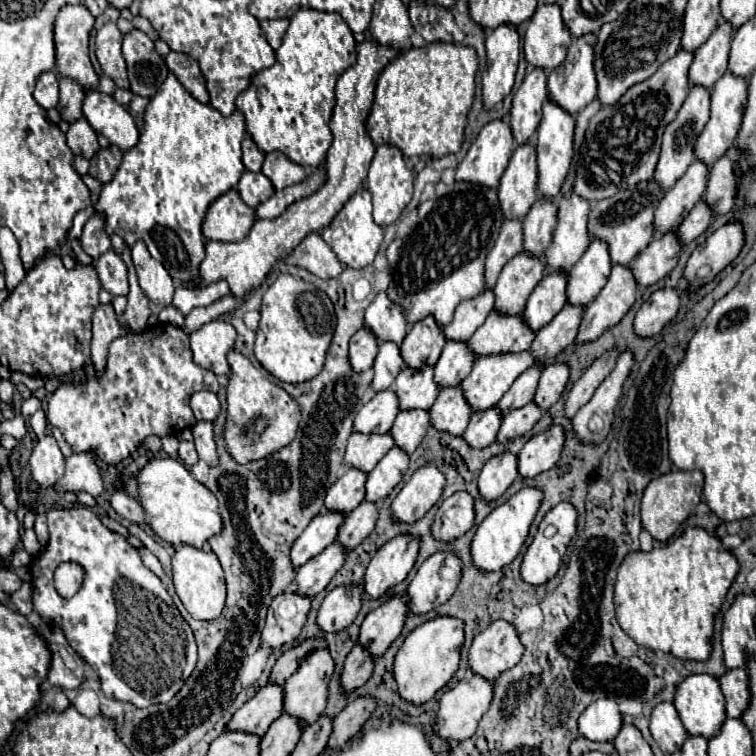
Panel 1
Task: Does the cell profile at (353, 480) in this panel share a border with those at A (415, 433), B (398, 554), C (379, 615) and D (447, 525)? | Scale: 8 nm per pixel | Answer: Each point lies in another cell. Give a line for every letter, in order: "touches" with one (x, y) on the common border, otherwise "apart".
A: apart
B: apart
C: apart
D: apart

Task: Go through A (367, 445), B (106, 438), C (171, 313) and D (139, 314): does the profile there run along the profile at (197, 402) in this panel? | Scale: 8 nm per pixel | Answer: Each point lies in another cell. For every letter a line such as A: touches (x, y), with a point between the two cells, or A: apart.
A: apart
B: touches (190, 398)
C: apart
D: apart

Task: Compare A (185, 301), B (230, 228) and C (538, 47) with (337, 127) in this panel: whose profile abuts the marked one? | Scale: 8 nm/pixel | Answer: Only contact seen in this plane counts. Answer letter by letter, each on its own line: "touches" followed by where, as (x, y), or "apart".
A: touches (215, 281)
B: touches (234, 241)
C: apart

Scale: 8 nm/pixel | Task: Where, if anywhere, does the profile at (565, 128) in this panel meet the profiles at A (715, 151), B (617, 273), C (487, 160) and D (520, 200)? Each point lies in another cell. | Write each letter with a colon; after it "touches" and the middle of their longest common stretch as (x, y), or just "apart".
A: apart
B: apart
C: apart
D: touches (537, 166)

